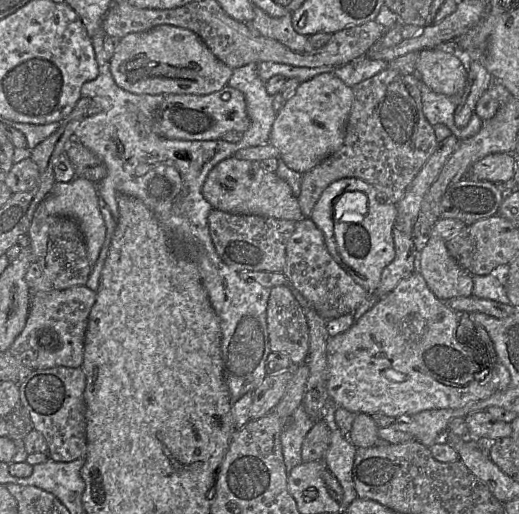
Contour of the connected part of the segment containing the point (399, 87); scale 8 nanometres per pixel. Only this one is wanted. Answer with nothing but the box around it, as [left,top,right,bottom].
[298,67,438,217]

